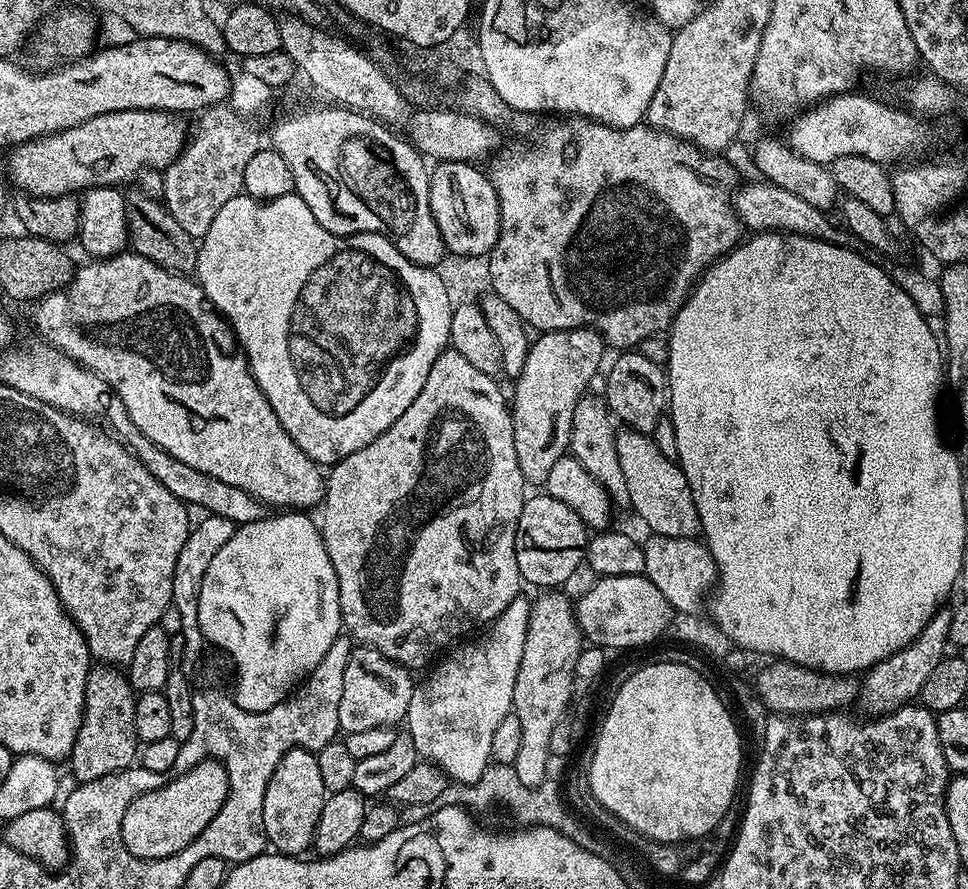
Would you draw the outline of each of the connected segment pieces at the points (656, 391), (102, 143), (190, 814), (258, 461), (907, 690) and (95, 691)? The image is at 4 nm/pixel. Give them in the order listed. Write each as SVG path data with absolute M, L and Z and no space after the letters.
M624 350L617 356L620 357L608 368L608 377L604 380L604 392L602 391L609 413L623 427L651 434L654 426L665 415L670 400L666 391L665 369L650 362L650 358L643 356L639 350Z
M158 110L98 114L90 122L15 145L7 153L8 176L29 197L71 196L90 188L124 186L145 169L164 170L178 159L190 136L180 120L177 113Z
M209 758L195 764L186 774L132 800L122 818L123 845L139 860L161 860L180 853L214 820L228 792L229 774L223 763Z
M125 250L116 256L110 256L106 260L93 259L92 264L80 264L75 269L75 275L68 284L59 288L46 296L42 296L35 301L36 313L32 320L36 323L36 328L40 331L39 339L62 350L71 360L76 360L83 368L94 370L94 374L101 376L108 383L109 389L122 398L122 406L130 414L130 419L134 421L134 426L154 442L154 446L162 446L166 454L178 458L178 462L186 462L186 466L194 466L194 470L202 470L202 474L211 474L214 478L222 478L222 482L230 486L238 486L238 490L246 490L254 498L258 498L260 503L271 506L276 510L312 510L324 499L324 489L326 487L326 476L321 465L315 464L282 430L282 422L278 422L278 414L266 402L266 394L258 386L258 382L252 377L252 371L248 365L248 357L245 356L243 348L240 347L236 333L232 331L227 320L212 307L212 303L206 298L206 294L200 288L195 279L179 272L171 272L162 266L158 266L151 258L144 258L131 250Z
M951 607L937 608L928 625L918 634L918 638L911 640L889 660L878 662L873 668L863 673L858 708L864 711L861 713L865 717L887 716L889 712L903 708L905 704L911 704L919 697L926 678L930 678L934 666L938 666L938 662L942 662L945 658L951 621Z
M97 663L88 669L88 677L86 678L86 698L84 699L84 717L82 718L82 726L78 726L78 736L74 742L74 750L70 757L70 772L77 777L79 783L94 782L94 778L106 778L106 774L114 774L121 772L124 768L131 768L138 760L138 741L136 731L134 730L134 706L136 705L137 693L133 692L132 684L128 681L127 675L119 667L110 664Z

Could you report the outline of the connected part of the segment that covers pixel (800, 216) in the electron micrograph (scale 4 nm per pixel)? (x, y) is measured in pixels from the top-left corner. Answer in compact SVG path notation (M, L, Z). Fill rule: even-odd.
M759 180L744 183L732 196L732 205L741 223L754 232L786 232L796 236L814 237L819 240L830 241L833 244L847 245L849 235L836 230L833 224L825 217L823 209L812 206L810 202L795 197L788 190L774 186L772 183Z

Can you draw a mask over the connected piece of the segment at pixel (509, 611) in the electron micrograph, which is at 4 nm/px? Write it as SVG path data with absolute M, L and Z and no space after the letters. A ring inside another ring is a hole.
M516 596L500 617L492 621L481 640L469 639L464 642L469 644L453 647L435 665L436 672L429 671L429 676L412 689L406 734L416 747L417 757L439 767L449 781L478 782L492 760L494 730L512 712L514 682L533 606L526 596Z

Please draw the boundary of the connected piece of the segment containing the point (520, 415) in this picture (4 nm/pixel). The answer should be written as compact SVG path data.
M592 326L567 328L557 332L542 332L531 341L526 366L522 366L519 376L514 380L516 393L513 396L511 393L510 396L514 454L518 454L518 466L529 485L543 485L554 464L569 451L572 442L574 406L579 402L581 396L589 391L588 383L595 378L604 351L606 351L604 338Z

